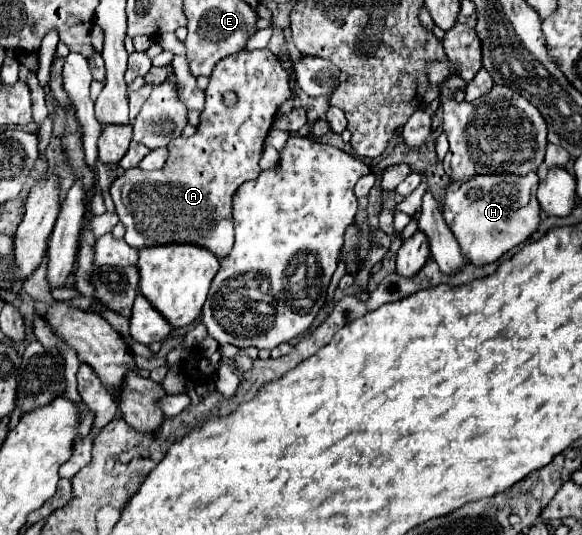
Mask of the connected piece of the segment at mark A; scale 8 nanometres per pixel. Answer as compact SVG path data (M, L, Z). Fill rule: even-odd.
M269 49L241 51L221 59L211 77L209 87L205 89L205 109L201 111L201 123L193 137L177 137L169 143L169 159L163 169L143 171L139 167L127 169L111 183L111 197L115 201L115 209L119 221L125 225L125 241L135 247L151 247L165 245L173 241L189 241L195 245L203 245L213 249L217 257L225 257L233 247L233 217L231 217L231 197L239 185L249 179L255 179L259 169L259 159L263 153L265 137L273 125L279 105L291 95L289 91L289 75L281 69L275 55ZM233 91L237 95L235 105L225 105L223 95Z

